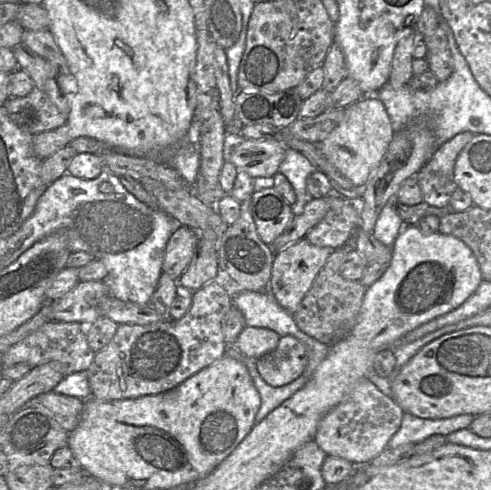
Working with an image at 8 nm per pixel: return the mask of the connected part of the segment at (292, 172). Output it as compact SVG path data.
M286 147L284 159L279 166L279 173L285 175L294 189L296 201L291 206L293 215L301 214L311 200L311 196L306 190L306 181L315 170L316 167L304 155Z

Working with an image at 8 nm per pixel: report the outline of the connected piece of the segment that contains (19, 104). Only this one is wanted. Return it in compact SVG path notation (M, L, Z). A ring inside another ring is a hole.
M35 88L24 97L10 97L4 104L9 117L32 135L63 126L66 117L42 91Z

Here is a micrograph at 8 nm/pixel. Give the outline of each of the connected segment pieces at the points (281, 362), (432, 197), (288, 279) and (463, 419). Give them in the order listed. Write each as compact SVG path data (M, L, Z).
M291 335L282 336L277 347L256 360L266 383L280 387L299 378L308 363L304 344Z
M469 131L458 133L450 140L439 146L431 159L415 175L423 195L423 202L437 207L449 208L449 202L453 192L458 187L454 177L456 159L465 145L473 138L474 134Z
M303 238L275 253L270 278L270 291L282 308L294 315L333 251L329 247L315 246Z
M404 413L399 430L392 436L387 447L396 448L402 444L418 444L432 435L444 435L459 429L469 428L475 416L460 414L443 419L420 418L410 413Z

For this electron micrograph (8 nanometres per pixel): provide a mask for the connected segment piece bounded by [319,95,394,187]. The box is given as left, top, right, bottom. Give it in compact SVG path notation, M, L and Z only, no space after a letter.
M364 95L346 107L339 125L319 143L322 152L338 171L354 185L365 187L371 173L385 155L394 130L387 110L375 95Z

